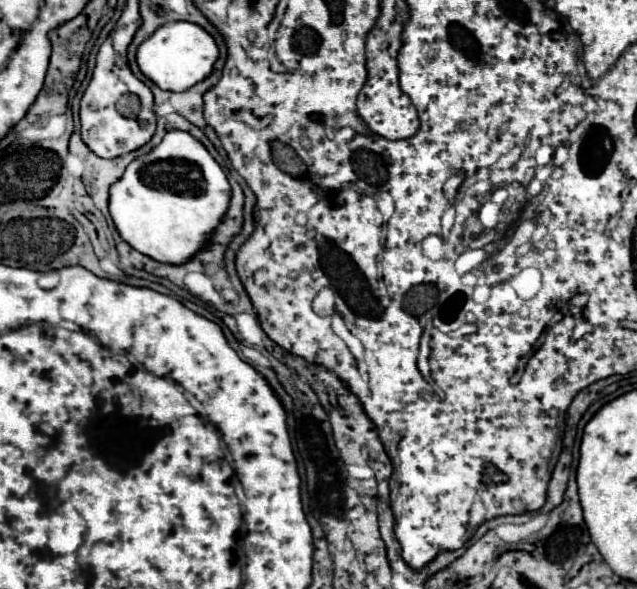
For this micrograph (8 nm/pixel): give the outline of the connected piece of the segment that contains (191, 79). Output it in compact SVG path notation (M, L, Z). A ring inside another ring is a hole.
M172 21L160 25L148 39L144 39L136 49L136 63L140 71L166 91L186 91L198 81L206 79L212 73L212 67L218 59L218 47L210 33L200 25L190 21Z

